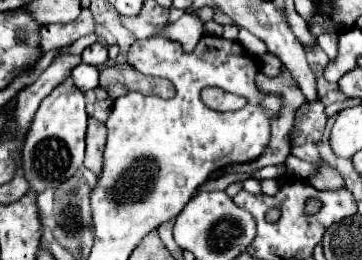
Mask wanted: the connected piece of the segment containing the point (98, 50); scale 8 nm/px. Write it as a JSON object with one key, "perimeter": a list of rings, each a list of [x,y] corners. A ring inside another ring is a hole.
{"perimeter":[[[93,43],[93,45],[89,45],[89,47],[83,51],[81,59],[83,59],[83,63],[95,65],[95,67],[105,65],[105,63],[107,63],[107,47],[101,45],[101,43]]]}

